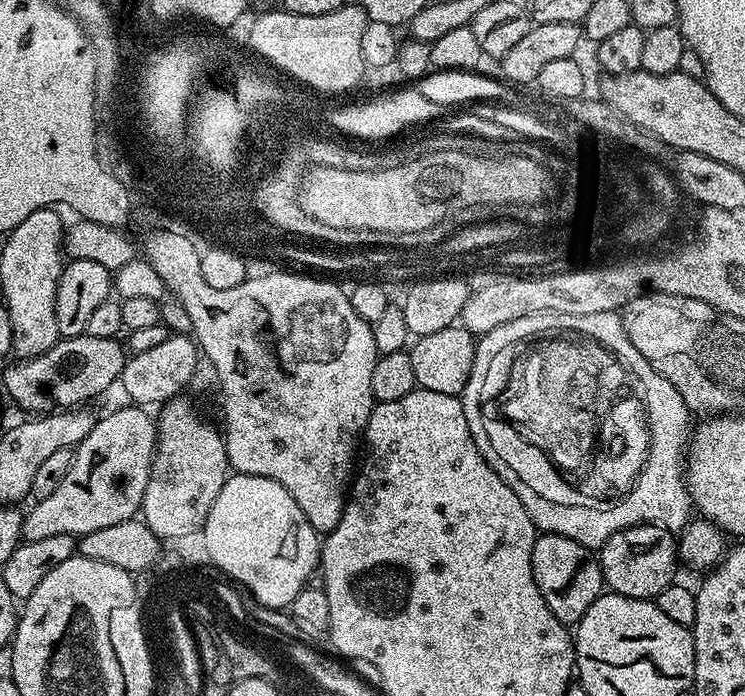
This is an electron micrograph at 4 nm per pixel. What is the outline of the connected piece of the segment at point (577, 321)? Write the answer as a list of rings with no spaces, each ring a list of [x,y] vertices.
[[[543,312],[542,314],[530,314],[526,318],[514,318],[514,322],[506,322],[502,326],[490,330],[485,336],[479,337],[474,366],[470,370],[470,378],[464,387],[462,399],[466,418],[470,418],[468,429],[473,438],[476,439],[476,444],[480,447],[481,452],[487,454],[491,444],[496,444],[496,442],[492,442],[492,424],[482,422],[478,418],[480,416],[478,406],[486,398],[492,396],[492,380],[486,380],[488,378],[486,362],[492,358],[494,352],[504,348],[504,344],[508,344],[520,336],[532,334],[536,330],[548,328],[548,326],[580,328],[582,338],[584,338],[584,332],[590,332],[596,338],[600,338],[604,344],[608,344],[610,348],[620,352],[620,356],[628,362],[626,366],[622,366],[622,368],[628,368],[626,380],[632,380],[632,384],[636,384],[636,396],[644,396],[644,408],[648,408],[648,420],[652,424],[654,438],[652,439],[652,453],[650,453],[648,464],[643,470],[643,475],[640,476],[635,491],[631,491],[627,495],[627,499],[614,503],[618,510],[612,510],[612,512],[564,510],[564,508],[556,508],[552,504],[540,502],[537,503],[537,508],[531,509],[532,519],[537,529],[541,533],[553,532],[554,534],[562,534],[566,538],[574,538],[574,542],[578,542],[589,550],[599,550],[615,532],[628,528],[632,524],[657,524],[667,528],[673,534],[683,532],[690,519],[688,485],[684,482],[682,471],[682,465],[686,460],[686,445],[690,439],[690,423],[688,424],[690,413],[682,394],[678,394],[678,390],[674,390],[674,386],[670,382],[666,382],[666,378],[662,378],[662,374],[658,374],[654,370],[654,366],[650,366],[650,362],[646,362],[646,358],[642,358],[642,354],[638,354],[638,350],[634,350],[634,342],[630,342],[624,329],[623,319],[616,312],[603,312],[602,314]]]

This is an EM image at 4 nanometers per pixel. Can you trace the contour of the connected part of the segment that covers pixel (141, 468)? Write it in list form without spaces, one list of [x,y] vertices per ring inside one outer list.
[[[127,406],[128,408],[120,408],[117,412],[112,412],[109,416],[100,416],[93,426],[92,432],[81,444],[77,444],[74,449],[72,465],[66,474],[66,478],[62,478],[62,482],[58,482],[58,488],[52,494],[46,494],[46,498],[36,500],[32,509],[24,512],[24,540],[37,540],[38,538],[46,538],[50,534],[66,534],[67,536],[81,537],[90,534],[90,530],[102,530],[102,526],[114,526],[114,522],[122,522],[123,520],[131,520],[141,511],[140,503],[146,494],[146,482],[150,478],[150,470],[152,469],[152,456],[156,452],[156,422],[150,415],[147,416],[145,409],[140,406]]]

